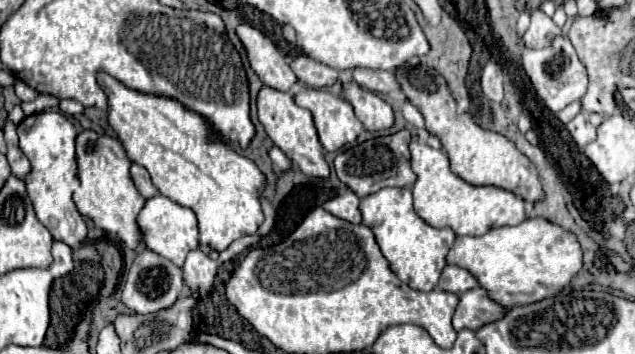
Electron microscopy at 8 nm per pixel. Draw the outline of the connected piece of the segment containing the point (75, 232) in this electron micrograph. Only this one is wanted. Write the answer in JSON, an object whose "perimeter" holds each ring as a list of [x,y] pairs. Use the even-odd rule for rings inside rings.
{"perimeter":[[[56,111],[34,113],[18,125],[20,149],[28,157],[32,167],[30,177],[24,179],[26,191],[28,197],[32,199],[38,221],[52,233],[56,241],[62,241],[70,249],[78,249],[88,235],[88,225],[72,199],[76,187],[80,185],[78,161],[76,161],[76,137],[78,129],[74,127],[74,123],[70,123],[66,115]]]}

